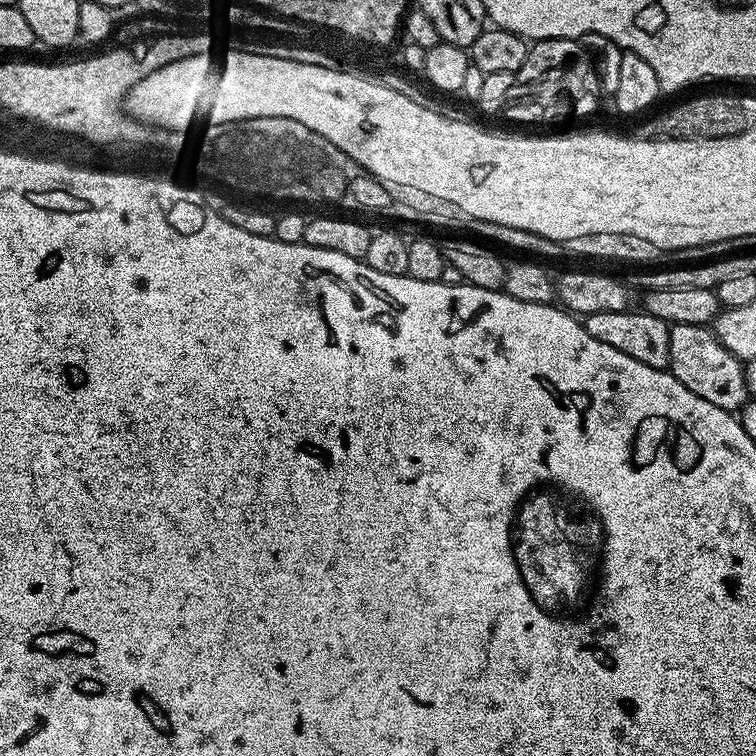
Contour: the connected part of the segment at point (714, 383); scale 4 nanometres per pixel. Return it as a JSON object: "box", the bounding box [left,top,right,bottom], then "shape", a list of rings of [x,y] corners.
{"box":[668,324,748,414],"shape":[[[674,324],[670,328],[670,362],[668,363],[673,378],[682,382],[686,390],[706,398],[714,406],[733,414],[748,403],[748,383],[744,377],[745,365],[717,338],[711,327],[699,324]]]}

